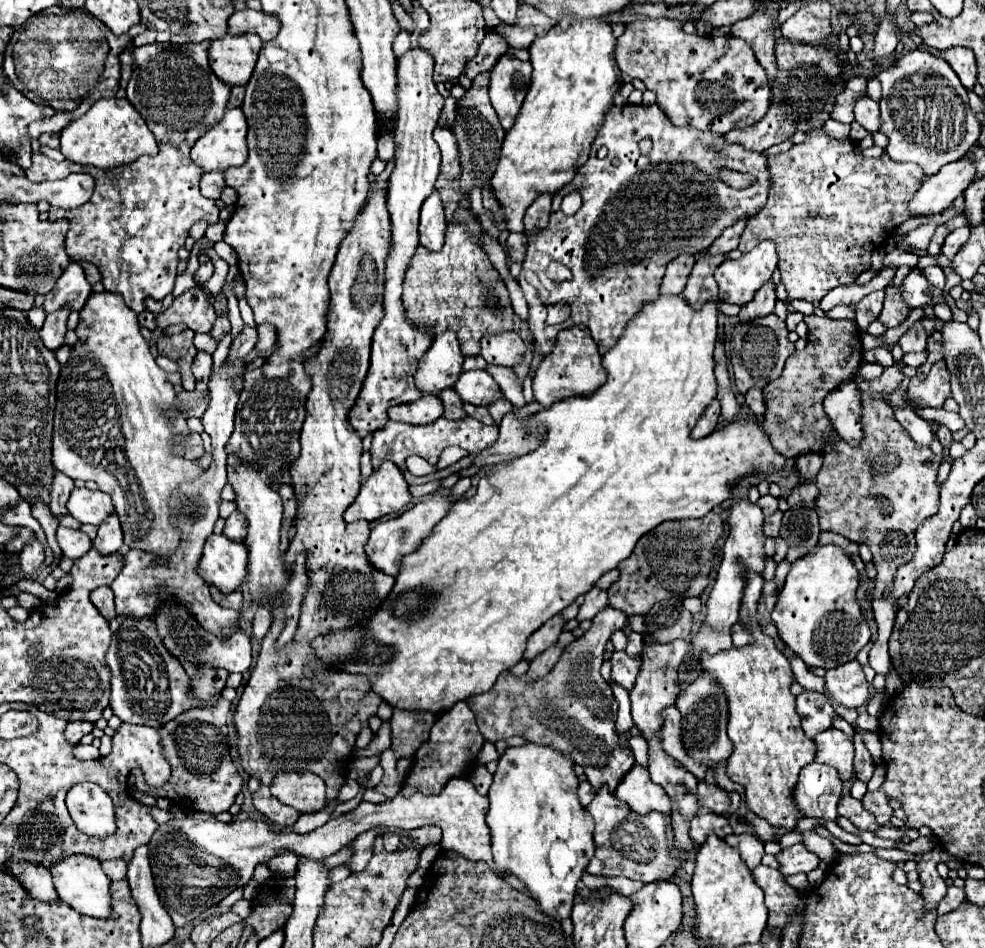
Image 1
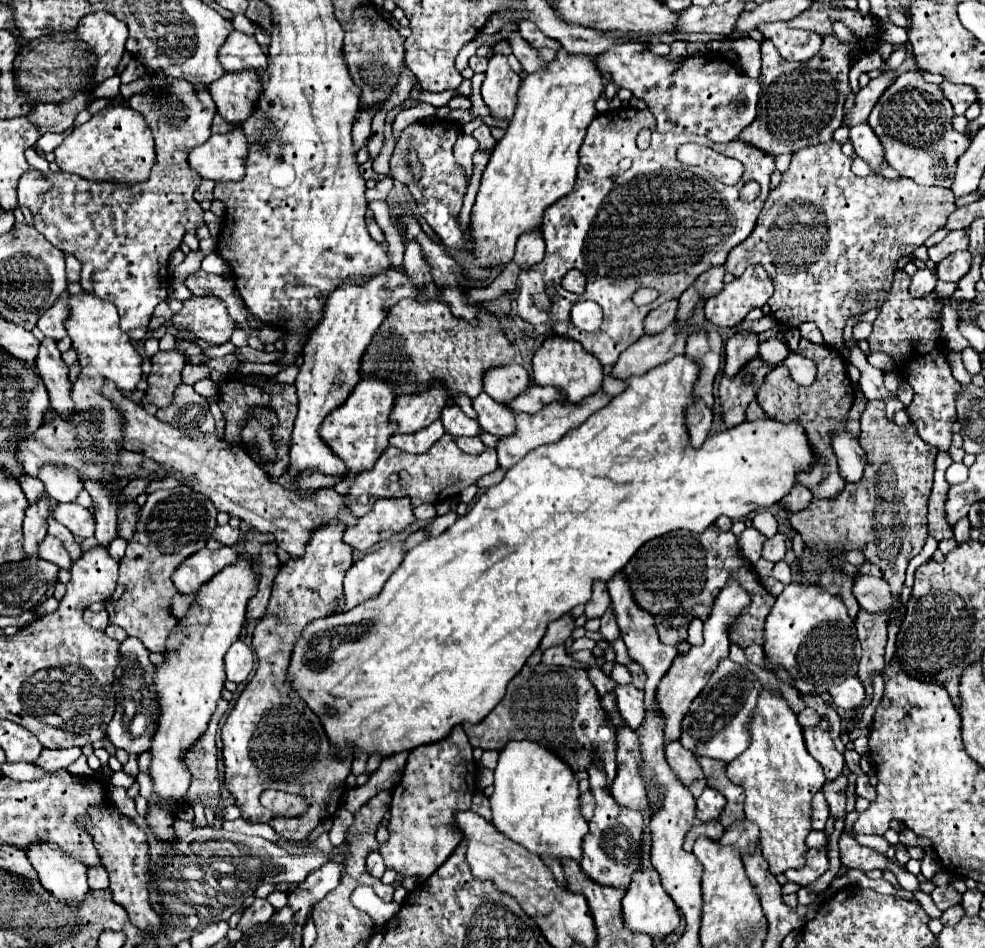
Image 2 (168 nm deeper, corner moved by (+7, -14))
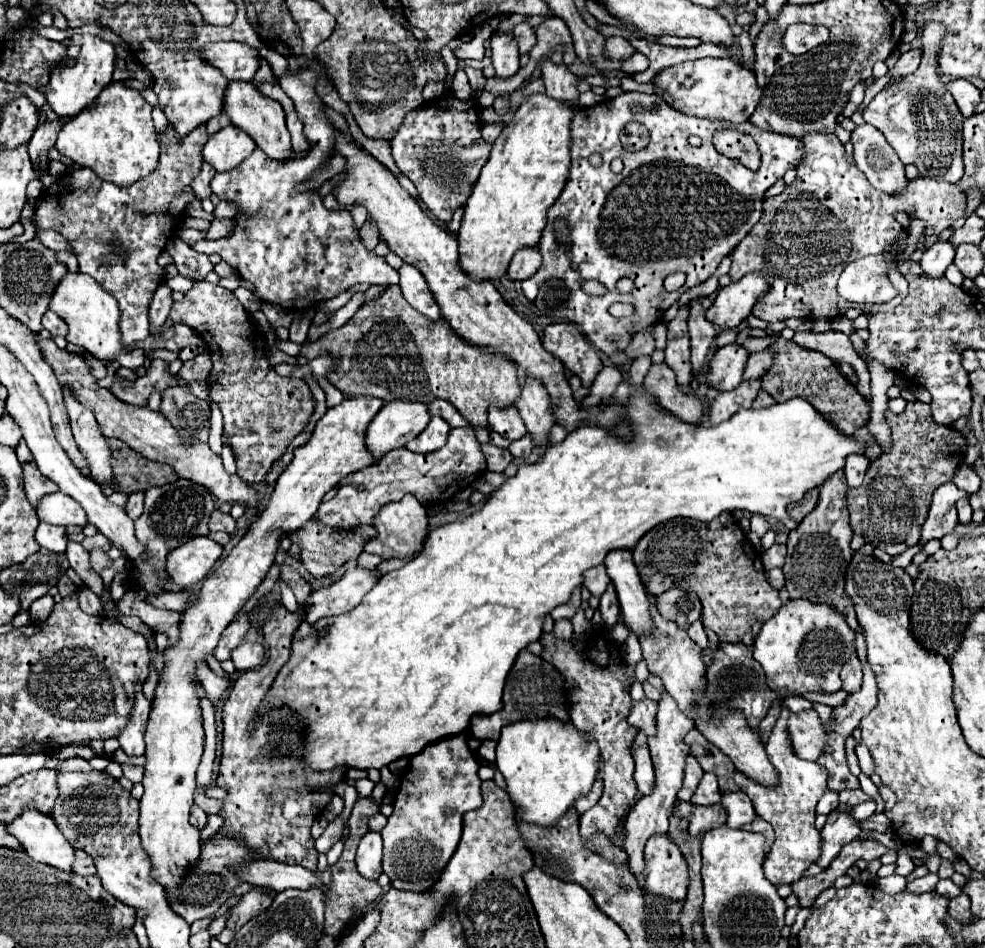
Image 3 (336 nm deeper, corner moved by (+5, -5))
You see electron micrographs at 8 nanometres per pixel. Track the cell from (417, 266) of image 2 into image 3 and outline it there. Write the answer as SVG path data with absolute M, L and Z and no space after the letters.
M403 264L403 268L399 270L399 276L401 276L399 286L401 286L401 292L403 292L405 300L415 310L419 310L423 316L427 316L429 320L439 320L441 318L439 306L433 300L433 296L431 296L429 288L427 288L427 282L425 282L423 274L419 274L417 268Z

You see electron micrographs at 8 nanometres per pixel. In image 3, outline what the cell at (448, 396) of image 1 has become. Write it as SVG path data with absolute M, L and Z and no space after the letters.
M483 444L481 450L487 458L487 470L489 472L503 472L513 462L513 456L509 454L509 450L497 448L493 444Z

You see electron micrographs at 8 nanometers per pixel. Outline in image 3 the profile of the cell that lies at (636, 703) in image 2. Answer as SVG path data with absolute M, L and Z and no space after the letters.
M645 698L643 702L637 702L629 714L629 724L639 728L641 732L645 732L647 736L655 734L655 710L657 710L657 704L649 698Z

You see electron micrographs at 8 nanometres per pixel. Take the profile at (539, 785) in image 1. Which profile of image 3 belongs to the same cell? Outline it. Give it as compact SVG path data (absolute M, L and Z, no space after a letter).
M541 718L539 722L523 720L507 724L501 730L495 764L505 776L513 806L523 810L521 820L555 826L575 806L575 800L591 790L599 770L599 748L595 740L579 732L571 722L555 722L555 718Z

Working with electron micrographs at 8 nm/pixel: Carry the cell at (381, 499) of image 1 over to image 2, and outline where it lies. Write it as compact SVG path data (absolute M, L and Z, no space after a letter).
M409 497L405 499L377 499L373 511L359 517L357 525L345 529L345 543L353 549L367 551L373 543L389 539L415 521Z

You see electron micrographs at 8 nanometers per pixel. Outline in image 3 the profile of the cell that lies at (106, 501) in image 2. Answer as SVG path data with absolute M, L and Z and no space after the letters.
M63 388L63 396L65 396L65 406L69 412L73 436L77 440L81 452L85 454L89 470L101 486L107 486L107 482L111 480L109 446L107 446L103 434L99 432L99 426L97 426L93 414L83 404L79 404L67 388Z

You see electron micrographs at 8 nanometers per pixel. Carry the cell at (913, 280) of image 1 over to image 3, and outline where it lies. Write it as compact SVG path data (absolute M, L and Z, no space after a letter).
M935 242L929 250L925 250L921 258L921 268L927 276L939 278L945 274L945 268L953 262L955 258L955 246L951 242Z

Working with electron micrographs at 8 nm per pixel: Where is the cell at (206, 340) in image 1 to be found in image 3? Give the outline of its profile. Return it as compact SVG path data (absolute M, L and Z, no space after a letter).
M199 354L181 366L177 376L183 378L185 382L197 382L197 380L205 380L209 370L211 370L211 358L207 354Z

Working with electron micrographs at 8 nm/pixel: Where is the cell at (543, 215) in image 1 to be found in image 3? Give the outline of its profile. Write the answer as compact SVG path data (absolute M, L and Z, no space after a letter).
M521 248L515 258L509 264L509 280L513 282L523 282L531 276L535 276L535 272L541 266L541 254L537 248Z

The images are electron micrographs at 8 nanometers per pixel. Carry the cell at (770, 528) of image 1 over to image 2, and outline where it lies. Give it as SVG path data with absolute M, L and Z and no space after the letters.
M777 533L775 537L769 537L765 543L763 543L763 557L777 563L785 557L785 535Z

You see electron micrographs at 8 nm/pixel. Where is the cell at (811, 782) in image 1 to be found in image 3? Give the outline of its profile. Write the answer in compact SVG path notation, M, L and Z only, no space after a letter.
M827 792L827 794L823 794L821 796L821 800L819 800L819 804L817 804L817 814L829 814L829 812L833 812L835 808L839 806L839 794L837 792Z

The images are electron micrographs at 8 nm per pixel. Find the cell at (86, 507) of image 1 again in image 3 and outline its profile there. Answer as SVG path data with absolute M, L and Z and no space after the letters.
M63 492L47 494L47 498L43 498L43 502L39 502L39 506L35 510L37 510L39 520L43 520L47 524L85 526L85 522L87 522L87 514L79 506L79 502L75 502L71 496L67 496Z

